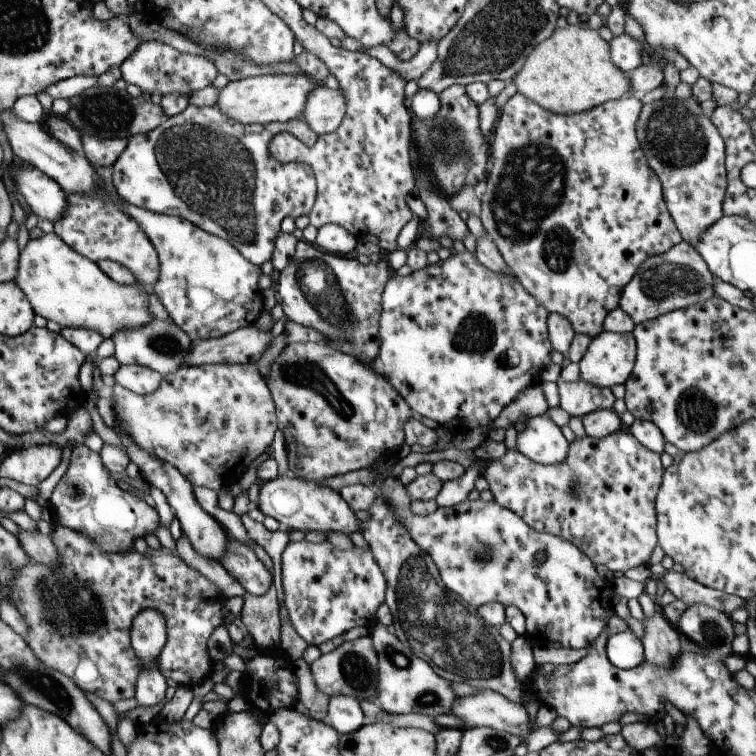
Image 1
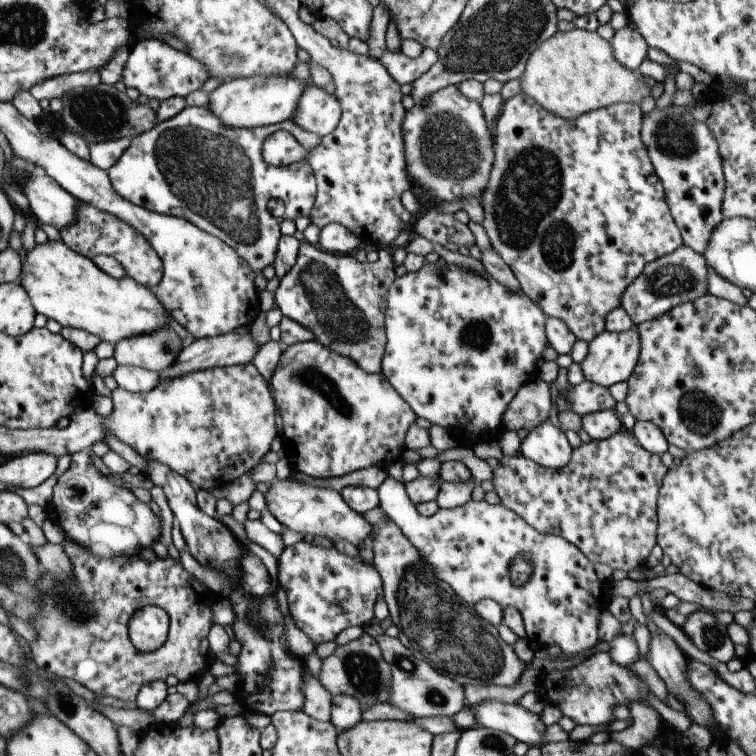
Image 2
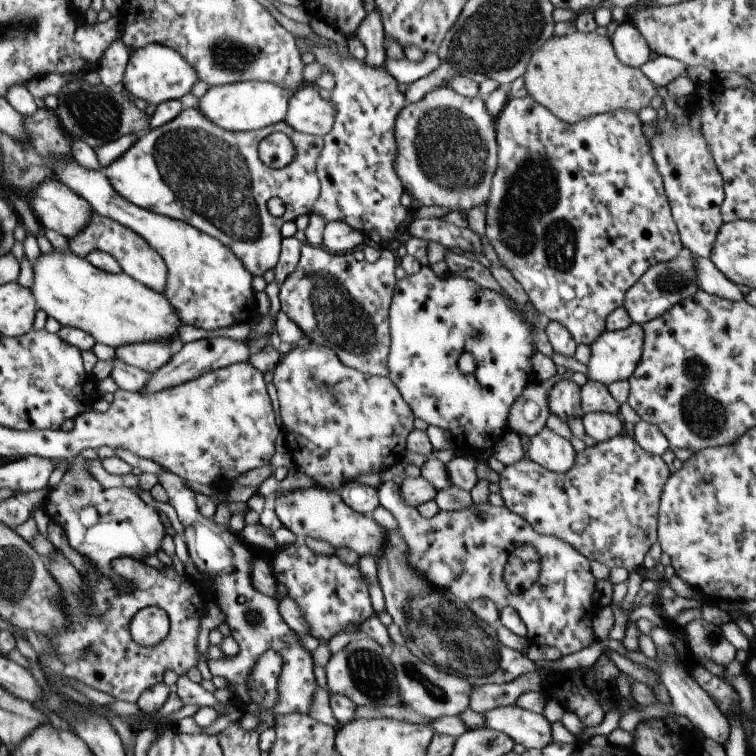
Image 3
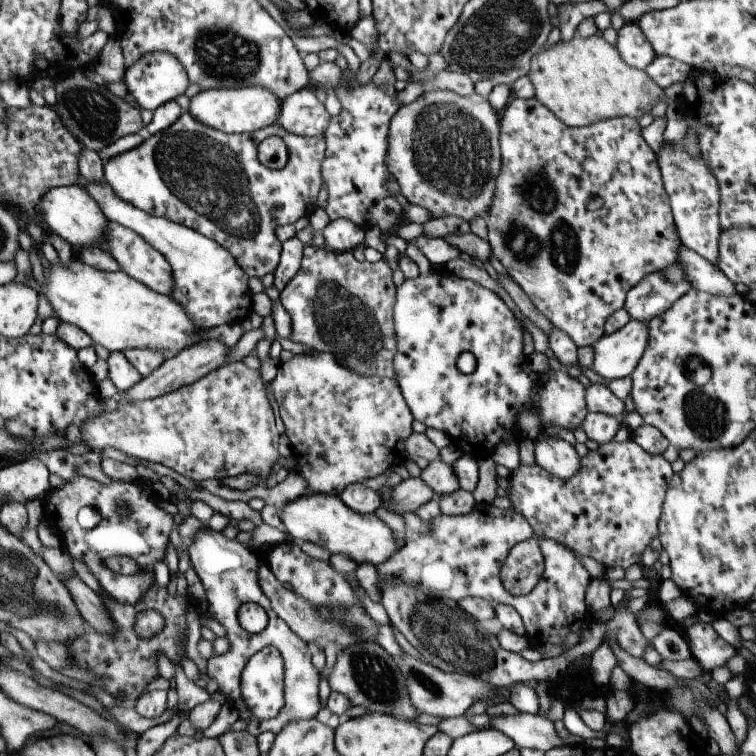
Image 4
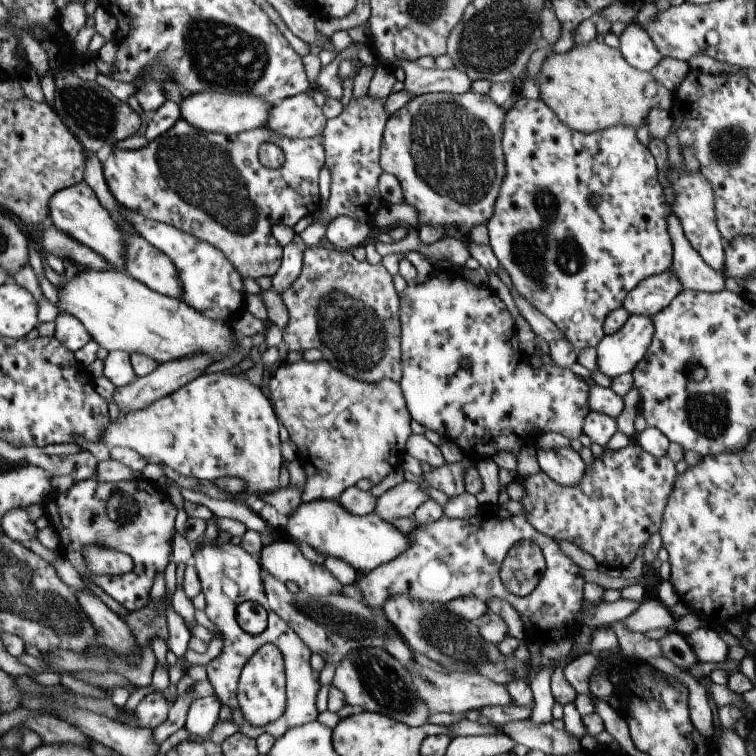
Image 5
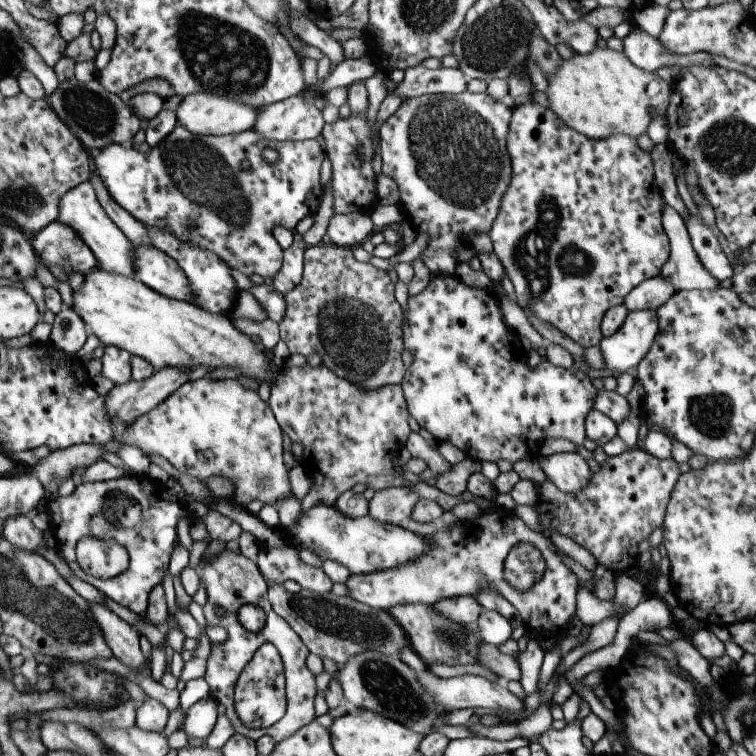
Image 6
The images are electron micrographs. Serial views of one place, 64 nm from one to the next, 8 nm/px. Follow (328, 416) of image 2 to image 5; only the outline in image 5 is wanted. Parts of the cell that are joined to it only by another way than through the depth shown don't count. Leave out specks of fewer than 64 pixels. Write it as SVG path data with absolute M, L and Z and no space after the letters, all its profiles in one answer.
M323 358L317 362L301 359L278 366L270 375L267 390L275 418L297 447L296 460L305 473L305 486L300 492L303 504L313 500L336 501L343 490L358 480L380 484L390 472L399 468L406 454L405 441L411 434L411 419L399 383L383 379L375 384L367 384L339 372Z

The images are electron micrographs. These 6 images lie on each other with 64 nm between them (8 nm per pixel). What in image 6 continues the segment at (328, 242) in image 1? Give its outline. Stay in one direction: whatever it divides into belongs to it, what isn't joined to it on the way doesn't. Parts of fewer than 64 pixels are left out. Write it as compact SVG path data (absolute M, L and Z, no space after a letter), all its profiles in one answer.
M349 212L349 214L333 214L326 227L326 235L330 242L341 248L352 248L361 245L373 230L373 222L367 214Z

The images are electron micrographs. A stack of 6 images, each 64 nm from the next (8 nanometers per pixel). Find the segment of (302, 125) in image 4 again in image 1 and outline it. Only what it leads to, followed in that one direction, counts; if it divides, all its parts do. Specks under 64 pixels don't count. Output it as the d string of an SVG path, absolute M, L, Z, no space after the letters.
M316 85L303 104L299 120L305 122L316 135L328 135L337 128L343 114L343 92Z

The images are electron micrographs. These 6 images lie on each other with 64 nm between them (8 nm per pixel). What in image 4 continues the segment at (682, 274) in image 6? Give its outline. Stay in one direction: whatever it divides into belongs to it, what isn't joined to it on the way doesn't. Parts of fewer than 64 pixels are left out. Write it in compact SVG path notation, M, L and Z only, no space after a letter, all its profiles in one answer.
M681 240L675 260L681 266L683 276L691 289L717 296L731 296L735 293L734 284L716 266L687 246L683 246Z

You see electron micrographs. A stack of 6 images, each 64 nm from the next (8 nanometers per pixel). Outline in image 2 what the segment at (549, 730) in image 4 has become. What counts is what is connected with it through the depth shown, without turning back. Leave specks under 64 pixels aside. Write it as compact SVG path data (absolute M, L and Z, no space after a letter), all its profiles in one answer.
M499 700L483 701L468 706L473 712L475 722L481 727L504 732L523 742L527 748L539 747L545 734L545 725L539 715L531 714L517 703L505 704Z

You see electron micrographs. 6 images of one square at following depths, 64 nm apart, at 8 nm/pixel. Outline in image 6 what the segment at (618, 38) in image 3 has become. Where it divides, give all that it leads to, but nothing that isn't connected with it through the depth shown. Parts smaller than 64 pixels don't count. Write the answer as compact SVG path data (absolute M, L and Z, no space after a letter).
M637 26L631 27L630 32L621 39L623 42L622 53L627 56L627 60L637 68L647 72L655 72L663 66L711 66L713 60L711 55L704 52L696 52L687 55L673 54L667 52L665 46L657 38L647 35Z

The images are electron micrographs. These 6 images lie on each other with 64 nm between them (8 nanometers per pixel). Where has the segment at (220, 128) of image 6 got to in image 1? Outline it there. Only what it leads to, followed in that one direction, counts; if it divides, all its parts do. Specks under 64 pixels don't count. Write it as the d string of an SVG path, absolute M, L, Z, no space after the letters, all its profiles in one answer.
M303 73L295 76L287 74L265 74L229 81L217 94L215 108L233 122L239 124L271 124L284 123L289 120L299 119L303 104L309 92L316 84Z

